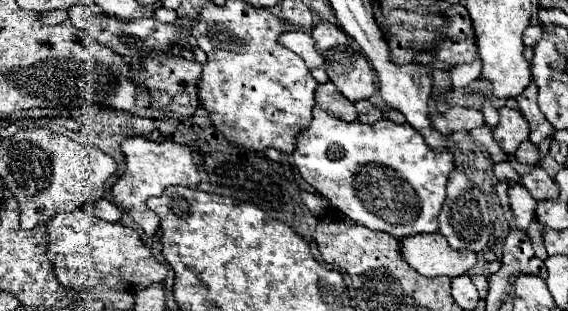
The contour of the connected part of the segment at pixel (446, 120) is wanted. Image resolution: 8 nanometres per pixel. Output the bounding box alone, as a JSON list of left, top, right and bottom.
[431,104,485,134]

